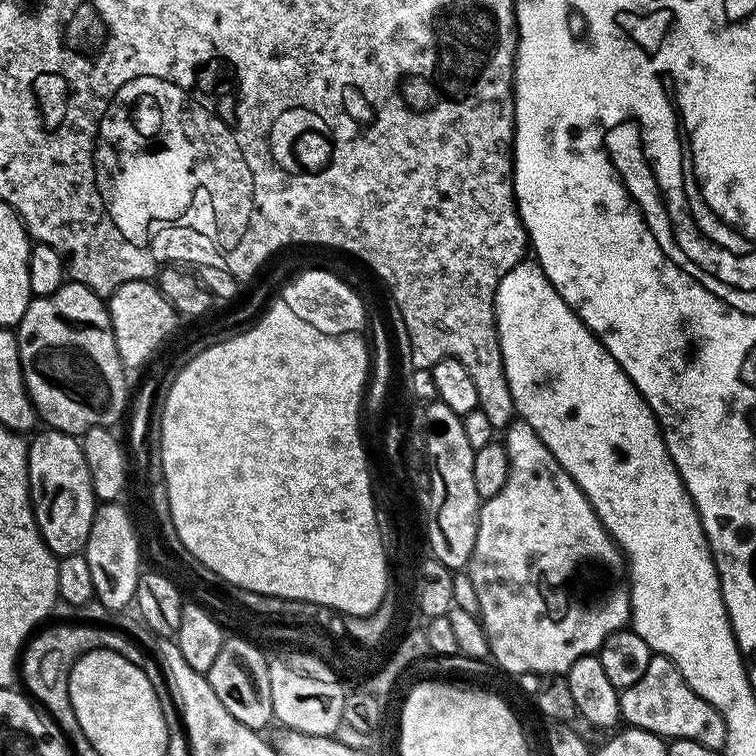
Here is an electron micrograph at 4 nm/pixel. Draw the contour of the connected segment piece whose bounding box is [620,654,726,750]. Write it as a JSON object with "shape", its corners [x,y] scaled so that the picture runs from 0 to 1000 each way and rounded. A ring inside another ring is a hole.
{"shape":[[[865,865],[860,870],[860,881],[854,881],[849,890],[849,897],[844,897],[839,907],[821,914],[820,951],[829,962],[848,963],[884,981],[929,981],[929,987],[948,992],[956,991],[960,981],[960,958],[955,955],[955,944],[950,944],[950,939],[944,939],[934,923],[913,913],[897,881],[892,881],[892,876],[880,868]]]}

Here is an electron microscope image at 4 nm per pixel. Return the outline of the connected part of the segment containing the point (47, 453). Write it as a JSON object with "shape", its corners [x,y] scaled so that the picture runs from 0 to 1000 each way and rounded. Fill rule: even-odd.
{"shape":[[[49,570],[37,587],[37,653],[42,657],[48,694],[61,722],[74,737],[110,731],[130,671],[111,590],[91,571],[57,570]]]}

